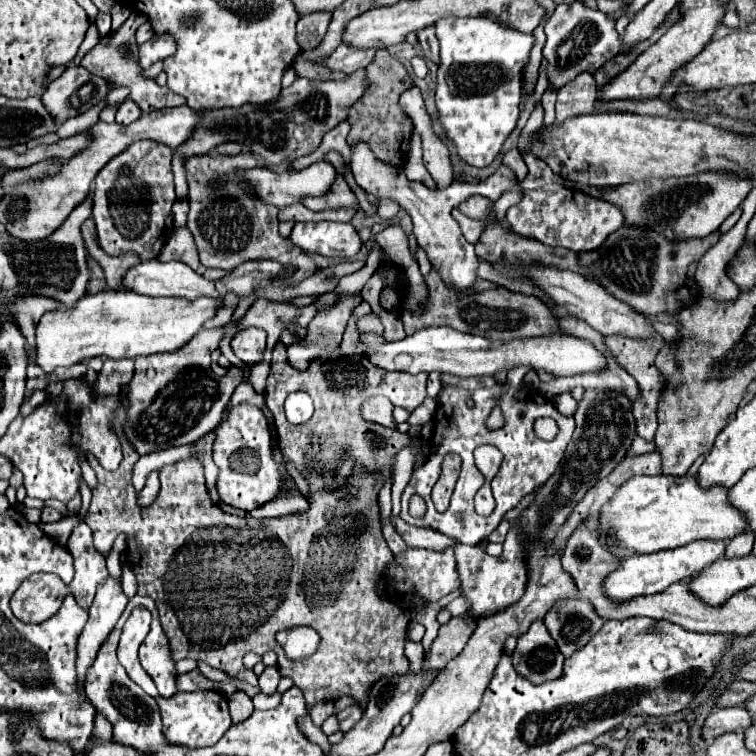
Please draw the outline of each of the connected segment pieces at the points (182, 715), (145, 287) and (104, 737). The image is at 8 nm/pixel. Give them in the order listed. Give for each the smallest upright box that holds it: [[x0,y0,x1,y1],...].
[[157,689,231,747],[123,259,217,299],[91,715,111,743]]

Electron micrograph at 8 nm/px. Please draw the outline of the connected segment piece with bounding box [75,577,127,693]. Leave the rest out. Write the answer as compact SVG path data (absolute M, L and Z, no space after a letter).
M107 579L97 587L95 601L88 610L89 618L85 629L79 635L77 641L77 657L75 669L77 672L77 687L83 693L85 691L85 673L87 667L95 661L95 655L99 647L107 641L107 635L117 625L117 619L121 617L123 609L127 605L127 597L121 591L121 583L115 579Z

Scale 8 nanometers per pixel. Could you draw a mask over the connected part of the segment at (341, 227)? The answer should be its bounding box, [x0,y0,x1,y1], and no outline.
[289,223,361,259]

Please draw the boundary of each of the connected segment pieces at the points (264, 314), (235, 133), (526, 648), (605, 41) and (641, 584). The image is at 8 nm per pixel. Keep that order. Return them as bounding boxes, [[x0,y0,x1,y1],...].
[[237,287,341,351],[173,69,367,199],[511,621,563,685],[543,1,619,89],[605,539,725,601]]

